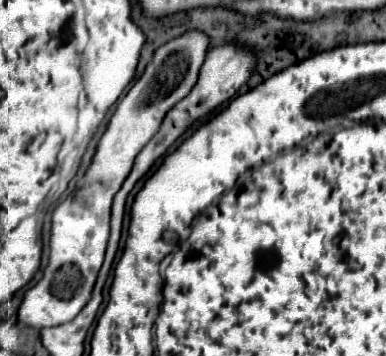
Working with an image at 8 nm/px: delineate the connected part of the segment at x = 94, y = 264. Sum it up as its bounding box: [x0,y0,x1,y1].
[18,30,208,328]

